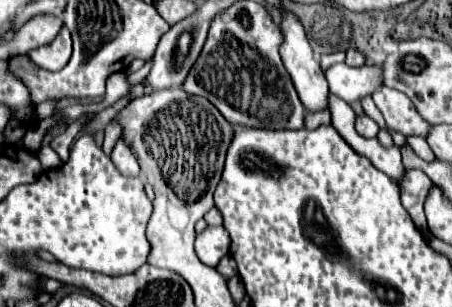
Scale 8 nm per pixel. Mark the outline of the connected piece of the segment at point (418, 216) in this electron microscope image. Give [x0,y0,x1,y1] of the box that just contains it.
[399,169,431,235]

